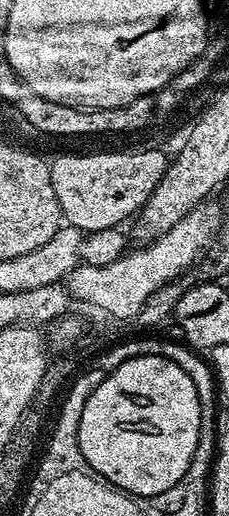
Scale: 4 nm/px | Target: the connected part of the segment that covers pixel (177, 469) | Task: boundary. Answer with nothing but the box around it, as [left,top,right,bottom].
[77,353,201,495]

